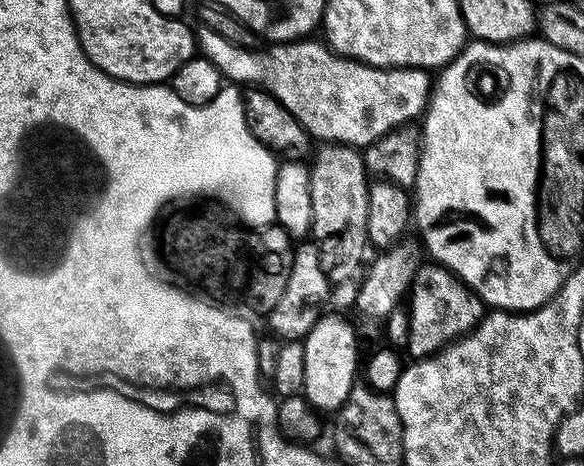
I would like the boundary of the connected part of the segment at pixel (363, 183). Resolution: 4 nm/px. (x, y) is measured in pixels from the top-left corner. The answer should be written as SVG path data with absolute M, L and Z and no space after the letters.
M326 143L310 165L310 196L312 204L312 237L319 247L322 270L332 285L339 286L353 279L368 247L369 175L362 153L343 143Z

